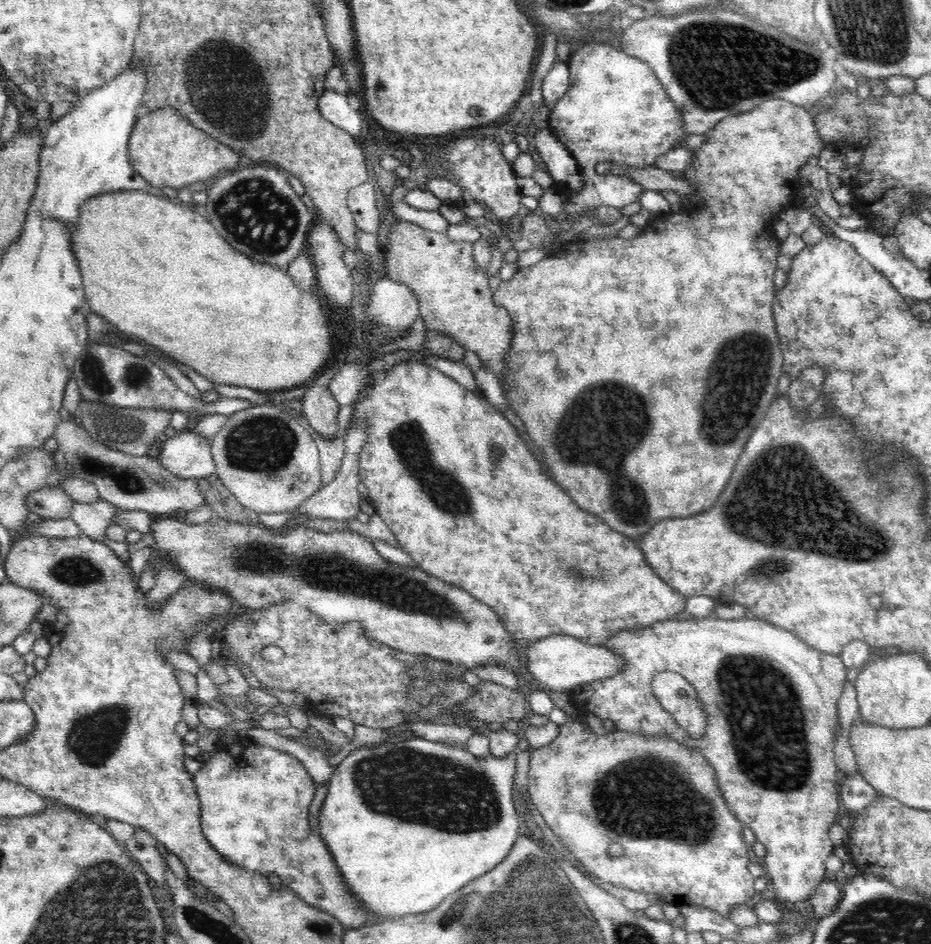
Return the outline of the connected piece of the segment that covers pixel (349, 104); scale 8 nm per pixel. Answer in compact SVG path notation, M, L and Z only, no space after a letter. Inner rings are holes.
M328 89L320 96L318 108L322 116L334 123L338 128L345 130L353 137L362 135L362 114L360 107L351 101L351 97L340 95Z

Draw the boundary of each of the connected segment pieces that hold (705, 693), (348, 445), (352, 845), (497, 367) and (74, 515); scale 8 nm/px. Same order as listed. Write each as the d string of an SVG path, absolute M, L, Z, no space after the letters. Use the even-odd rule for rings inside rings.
M697 617L694 620L675 620L666 619L655 622L650 626L641 629L626 629L618 631L606 640L605 647L614 652L614 655L622 657L626 661L623 669L610 678L587 682L584 685L578 685L569 691L569 698L572 704L580 711L581 714L592 713L600 720L612 720L618 730L622 732L635 732L644 736L656 736L656 734L667 734L672 740L687 748L690 752L699 752L712 765L714 769L719 791L724 797L726 804L732 811L732 814L741 820L746 827L750 827L755 837L765 846L765 857L762 866L765 874L771 881L774 893L776 893L776 902L781 901L790 904L799 902L808 902L810 896L814 894L814 888L818 888L824 876L826 876L826 858L833 853L833 844L830 840L828 830L830 826L837 822L838 818L838 767L836 766L836 757L834 752L834 734L836 734L836 726L838 726L837 702L839 701L844 683L846 682L846 667L841 657L836 654L827 654L816 650L813 646L800 640L795 634L788 630L778 628L775 624L769 623L762 619L733 619L726 620L722 618L714 619L710 617ZM672 671L678 673L686 680L692 689L696 689L696 695L703 704L703 708L707 712L707 724L705 733L700 738L692 738L688 731L683 730L681 725L675 724L674 717L664 710L660 702L656 701L656 694L652 692L652 680L659 672Z
M352 422L346 427L345 430L345 456L343 463L335 476L334 480L323 486L316 494L313 494L310 498L307 498L295 508L294 514L290 521L280 530L274 530L277 533L286 533L288 530L294 530L301 527L306 527L307 523L314 519L333 519L333 520L356 520L359 511L360 494L356 489L358 482L361 481L359 475L360 465L360 452L366 444L365 440L368 438L368 425L366 423Z
M521 736L516 748L504 756L496 758L493 754L486 759L479 759L467 751L461 745L448 746L444 742L434 742L422 737L414 740L404 740L392 744L385 741L376 745L365 745L353 750L337 766L333 768L331 779L328 782L328 791L322 802L320 810L319 834L325 845L332 853L336 867L340 868L342 879L350 893L362 903L364 910L369 914L376 914L382 919L389 917L404 916L404 914L420 914L428 910L436 909L450 894L454 894L467 886L470 882L476 881L480 876L487 874L496 866L499 866L516 844L516 838L523 831L522 816L516 810L514 797L514 772L516 772L516 756L524 750L530 750L528 740Z
M395 220L385 254L387 277L401 282L416 295L419 316L429 330L437 330L457 340L468 352L476 352L502 383L506 372L506 352L514 336L513 320L503 306L496 306L485 267L476 270L472 242L452 242L446 234L426 230L412 222Z
M104 500L93 503L74 501L70 519L80 528L82 535L94 540L102 540L106 529L114 524L118 509L120 508Z

